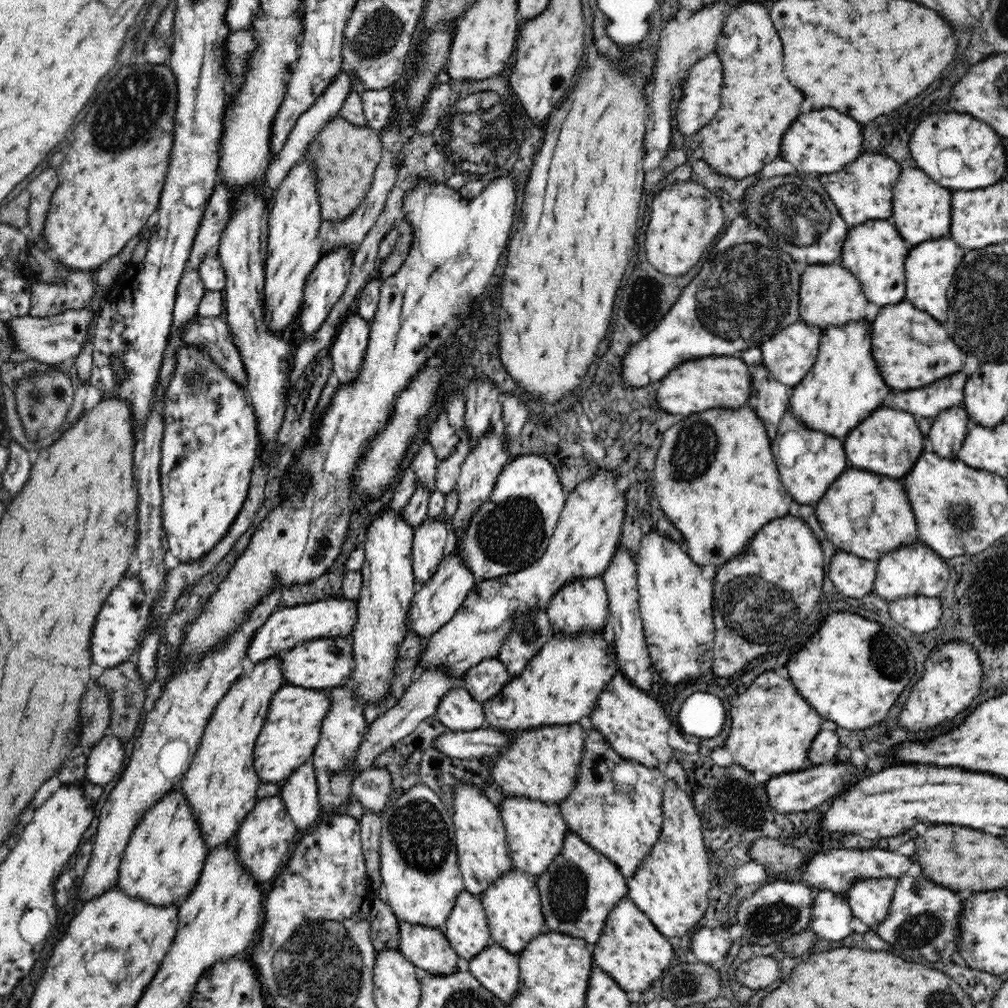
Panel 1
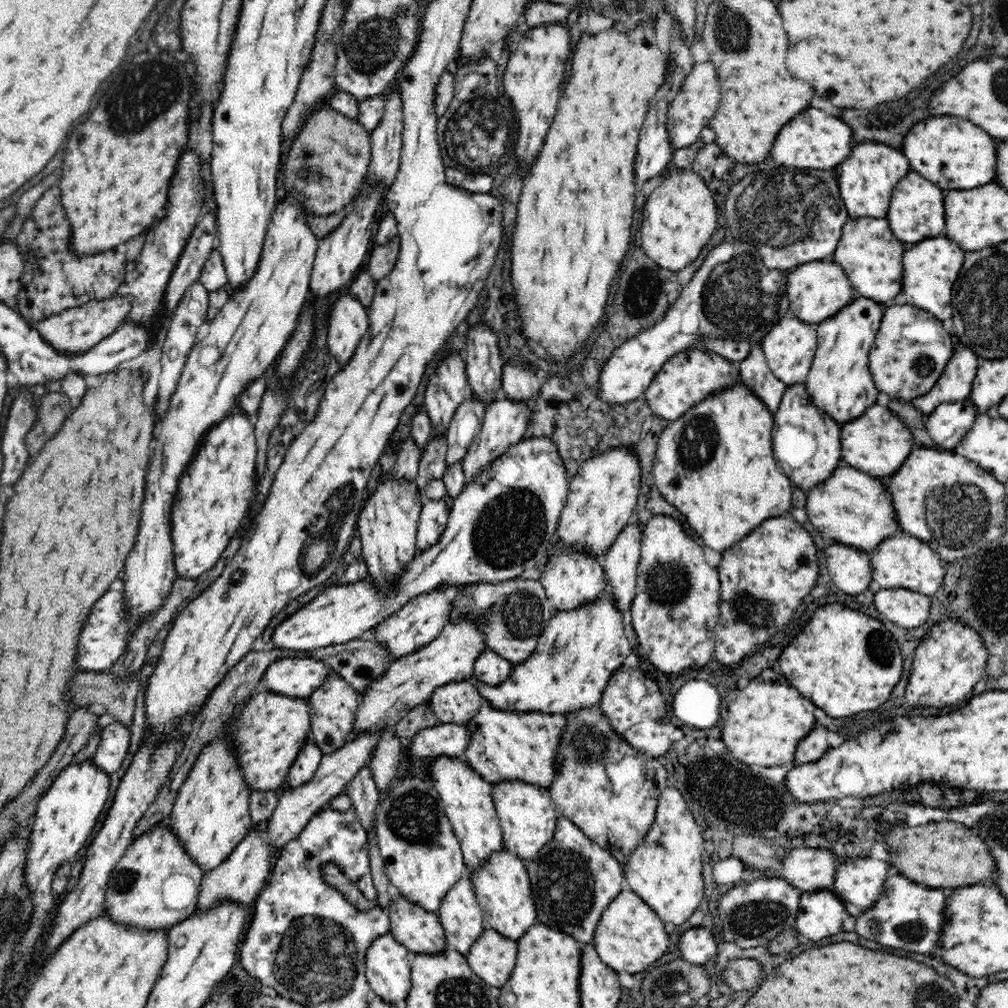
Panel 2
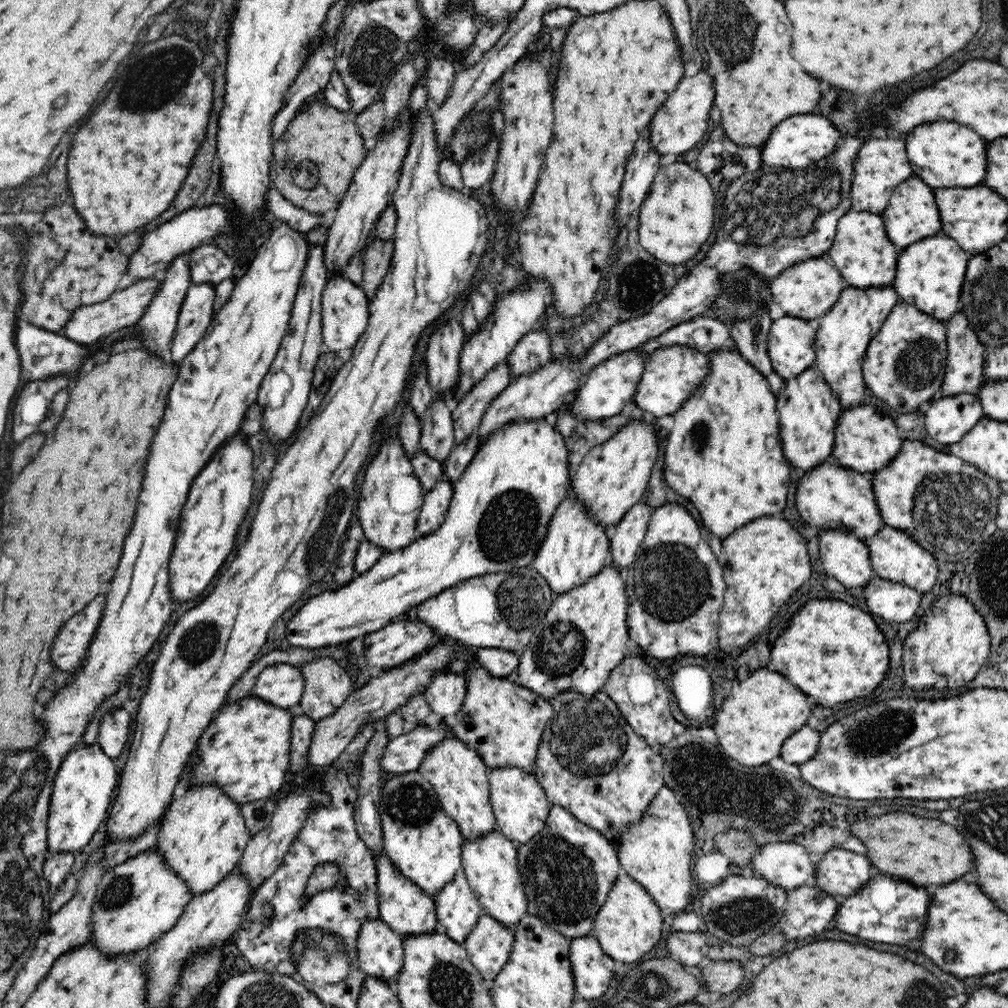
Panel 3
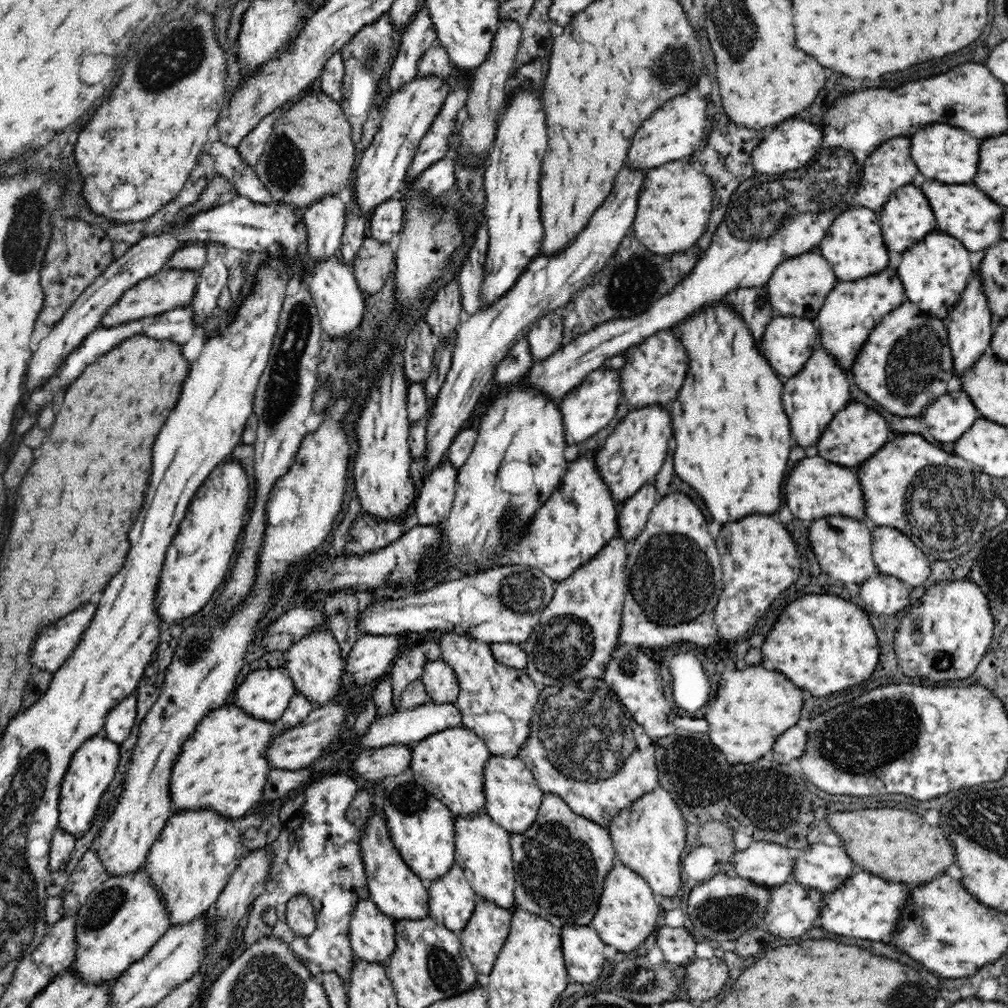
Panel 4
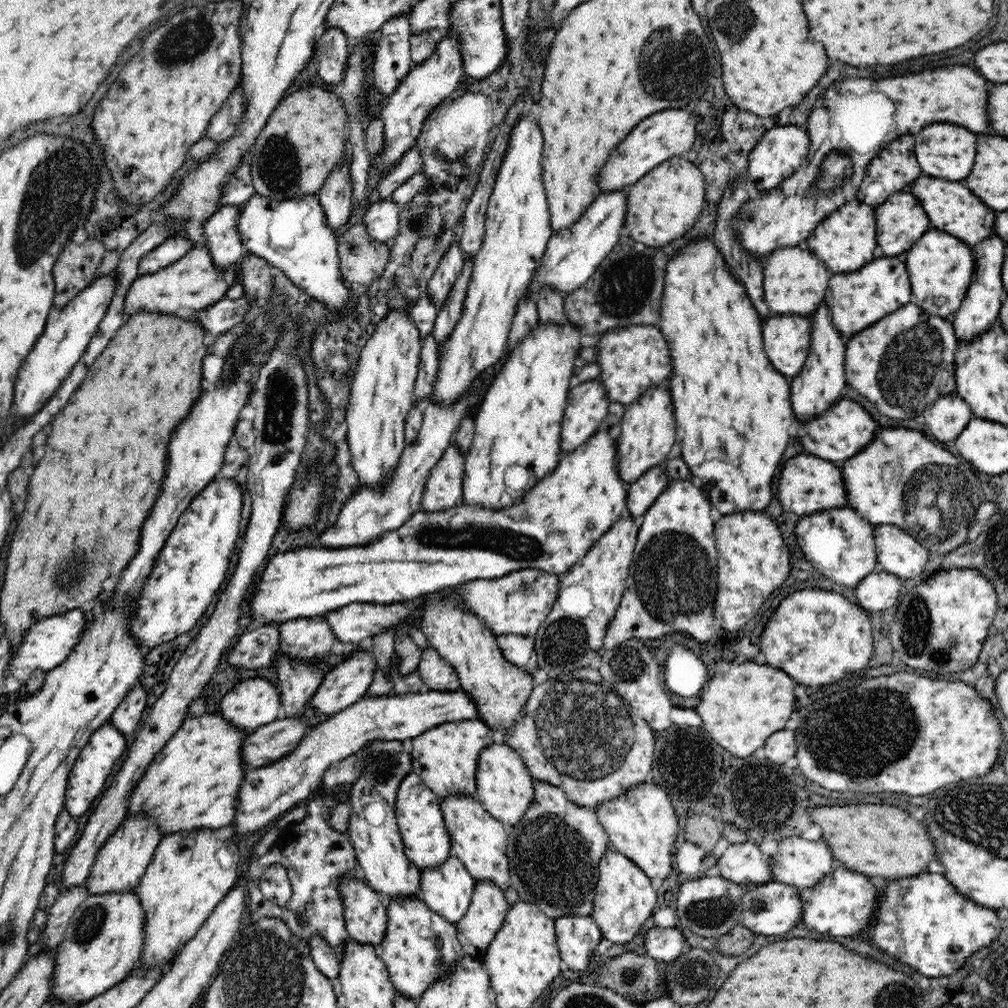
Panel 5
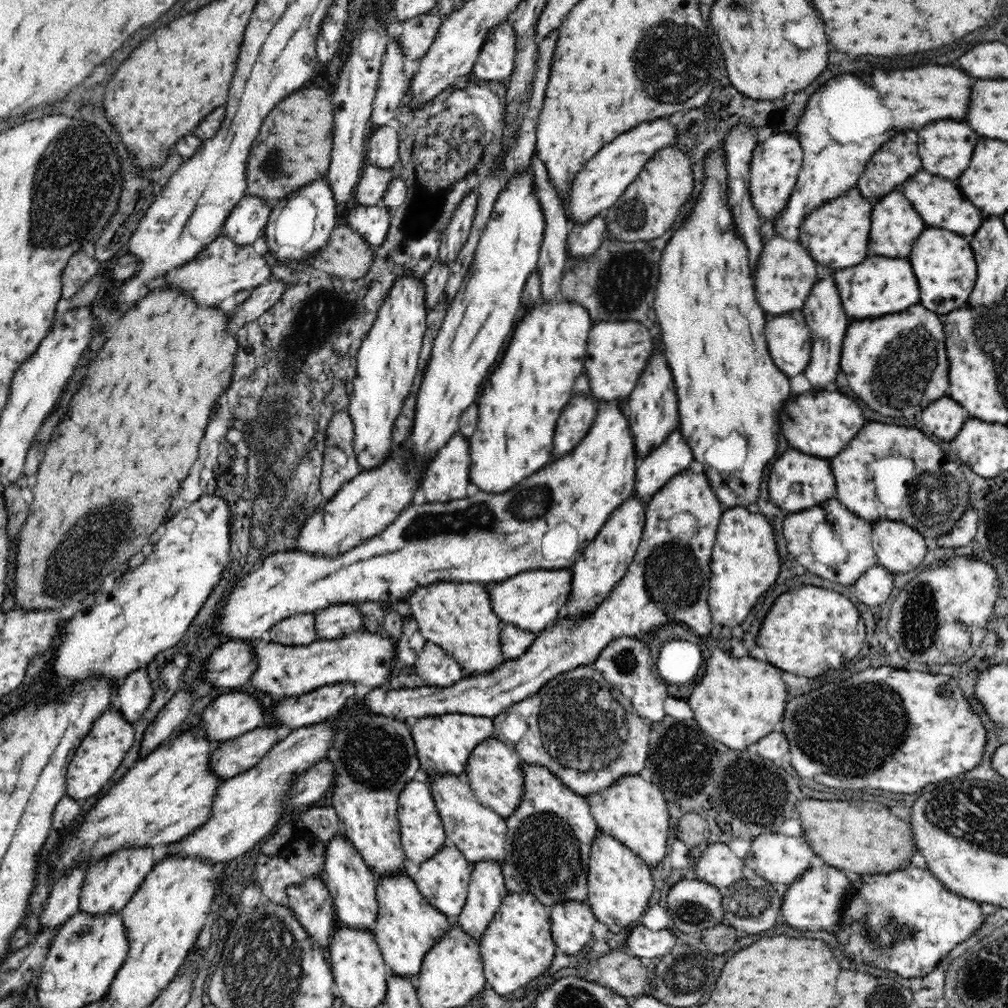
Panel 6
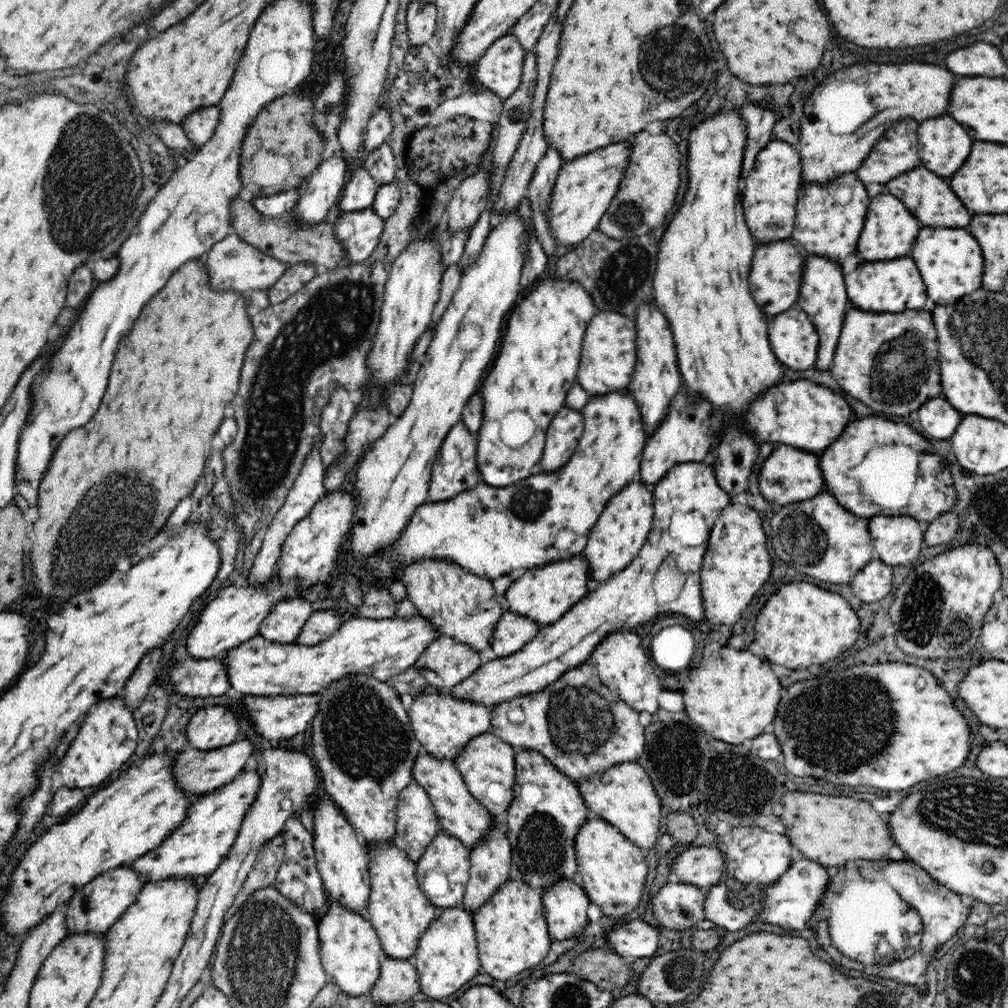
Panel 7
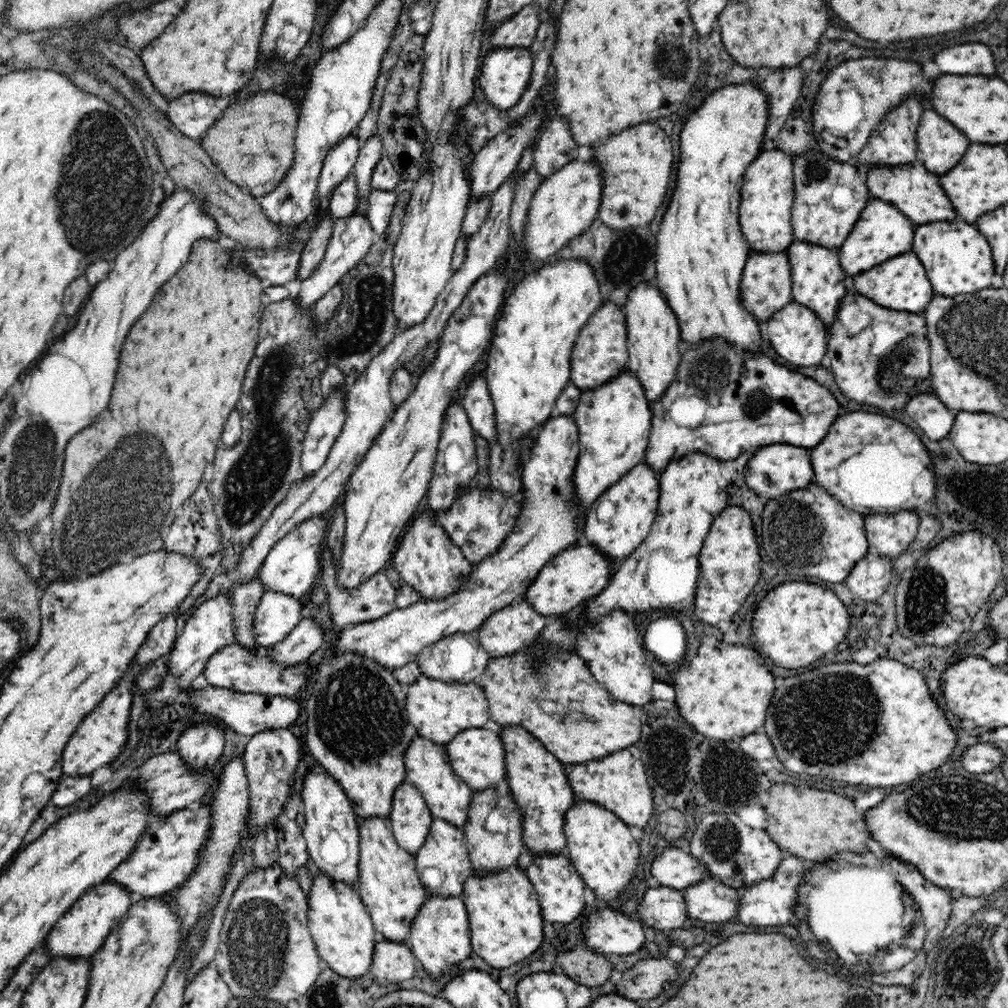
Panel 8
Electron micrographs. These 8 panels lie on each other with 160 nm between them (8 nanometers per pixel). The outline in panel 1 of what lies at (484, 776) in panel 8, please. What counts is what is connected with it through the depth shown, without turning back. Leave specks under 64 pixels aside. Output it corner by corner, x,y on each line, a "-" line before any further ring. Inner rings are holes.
504,794
499,811
505,827
513,868
533,879
544,874
546,868
561,854
564,836
566,836
566,832
570,831
558,803
546,804
523,796

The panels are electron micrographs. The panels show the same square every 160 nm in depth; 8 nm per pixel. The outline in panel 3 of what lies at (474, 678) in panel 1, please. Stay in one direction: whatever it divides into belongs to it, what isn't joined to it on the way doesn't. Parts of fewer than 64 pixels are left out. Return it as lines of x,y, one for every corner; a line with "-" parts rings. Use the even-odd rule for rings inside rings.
479,648
475,660
492,677
513,678
519,663
519,655
503,648

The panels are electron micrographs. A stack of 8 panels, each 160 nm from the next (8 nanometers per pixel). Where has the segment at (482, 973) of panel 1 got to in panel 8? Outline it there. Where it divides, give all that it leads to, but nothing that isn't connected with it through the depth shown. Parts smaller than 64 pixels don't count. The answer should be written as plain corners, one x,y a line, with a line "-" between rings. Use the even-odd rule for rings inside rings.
499,786
473,792
467,824
463,831
472,872
492,874
517,865
518,856
523,852
522,819
522,813
513,801
509,788

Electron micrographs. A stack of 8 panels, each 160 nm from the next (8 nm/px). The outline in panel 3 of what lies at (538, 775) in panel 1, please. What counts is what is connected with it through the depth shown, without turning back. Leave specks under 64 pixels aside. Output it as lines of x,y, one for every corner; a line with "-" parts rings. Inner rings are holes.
477,660
468,661
468,670
464,672
467,681
467,692
464,696
464,704
460,712
450,720
454,736
465,743
468,748
475,750
485,762
487,769
504,768
504,766
516,766
524,772
534,774
534,764
538,756
538,746
546,724
554,717
554,709
546,699
532,693
513,681
513,678
496,678
484,670

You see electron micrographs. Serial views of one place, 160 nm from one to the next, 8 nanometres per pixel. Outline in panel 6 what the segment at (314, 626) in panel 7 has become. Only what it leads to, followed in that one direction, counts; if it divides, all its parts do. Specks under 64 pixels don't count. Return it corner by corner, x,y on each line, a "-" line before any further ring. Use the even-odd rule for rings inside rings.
354,605
330,606
315,614
316,636
319,640
342,638
363,628
363,615

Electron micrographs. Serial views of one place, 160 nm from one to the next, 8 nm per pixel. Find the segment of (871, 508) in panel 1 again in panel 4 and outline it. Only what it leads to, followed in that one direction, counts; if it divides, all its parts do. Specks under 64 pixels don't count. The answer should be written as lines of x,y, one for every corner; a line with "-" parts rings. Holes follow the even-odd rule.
810,454
800,459
786,480
786,504
800,520
818,520
826,516
847,516
862,521
867,519
858,476
844,466

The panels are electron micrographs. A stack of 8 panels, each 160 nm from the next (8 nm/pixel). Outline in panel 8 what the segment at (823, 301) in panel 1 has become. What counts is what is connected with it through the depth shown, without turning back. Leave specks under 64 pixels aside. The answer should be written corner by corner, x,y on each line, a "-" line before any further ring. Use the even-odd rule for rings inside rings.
785,251
753,252
748,257
740,280
740,301
746,311
758,318
758,322
766,322
774,313
793,301
790,261

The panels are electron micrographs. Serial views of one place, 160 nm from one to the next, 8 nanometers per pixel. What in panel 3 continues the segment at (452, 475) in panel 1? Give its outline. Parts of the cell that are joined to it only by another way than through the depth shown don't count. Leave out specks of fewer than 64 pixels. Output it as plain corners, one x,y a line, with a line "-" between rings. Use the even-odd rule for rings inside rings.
500,364
486,373
451,408
455,444
462,444
468,436
477,432
481,418
490,403
511,383
508,364

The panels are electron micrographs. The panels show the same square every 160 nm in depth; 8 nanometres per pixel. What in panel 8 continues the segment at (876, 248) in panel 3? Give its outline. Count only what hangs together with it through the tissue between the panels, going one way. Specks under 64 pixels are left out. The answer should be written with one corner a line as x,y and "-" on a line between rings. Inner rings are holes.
817,143
800,155
793,156
794,205
791,216
795,241
809,242
824,248
838,250
852,232
866,202
870,200
866,174
847,162
836,162
820,152

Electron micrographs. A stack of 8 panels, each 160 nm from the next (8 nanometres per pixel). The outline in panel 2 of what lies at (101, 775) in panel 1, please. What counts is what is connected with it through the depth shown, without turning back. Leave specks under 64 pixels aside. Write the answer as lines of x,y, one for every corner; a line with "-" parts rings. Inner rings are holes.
116,720
101,730
100,742
93,756
93,763
98,770
114,774
128,754
130,748
130,729

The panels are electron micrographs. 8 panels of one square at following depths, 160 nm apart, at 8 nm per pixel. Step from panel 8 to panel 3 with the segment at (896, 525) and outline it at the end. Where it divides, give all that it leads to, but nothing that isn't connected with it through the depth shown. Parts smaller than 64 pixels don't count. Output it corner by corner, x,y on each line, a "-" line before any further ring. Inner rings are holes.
885,524
866,544
869,548
872,569
877,577
886,581
901,582
919,593
928,592
936,584
938,561
910,535

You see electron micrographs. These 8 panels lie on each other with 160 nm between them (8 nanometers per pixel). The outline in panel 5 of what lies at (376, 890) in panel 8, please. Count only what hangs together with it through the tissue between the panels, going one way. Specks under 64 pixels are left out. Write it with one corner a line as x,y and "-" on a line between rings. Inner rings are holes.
398,896
398,898
386,899
385,902
388,919
386,934
384,934
382,944
375,949
378,958
381,958
387,966
390,980
394,983
396,992
418,1001
434,982
448,978
454,972
456,964
462,960
465,952
459,941
457,928
439,914
432,912
430,907
419,897

